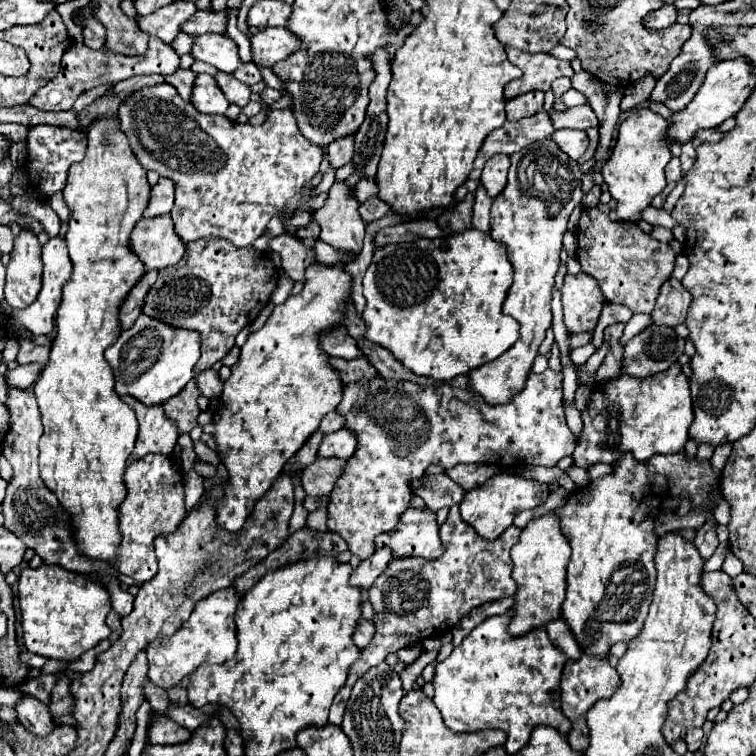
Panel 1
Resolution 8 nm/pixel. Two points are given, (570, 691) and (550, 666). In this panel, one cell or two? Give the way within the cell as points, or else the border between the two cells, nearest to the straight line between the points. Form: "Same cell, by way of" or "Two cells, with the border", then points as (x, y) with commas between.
Two cells, with the border (568, 661), (565, 664), (560, 683), (561, 710), (563, 711), (563, 714), (571, 721), (572, 724), (572, 730), (569, 732), (568, 735)

